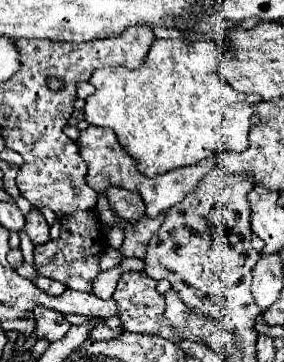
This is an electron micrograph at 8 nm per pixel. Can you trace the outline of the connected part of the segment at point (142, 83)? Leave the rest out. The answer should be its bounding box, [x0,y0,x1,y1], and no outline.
[86,38,260,176]

